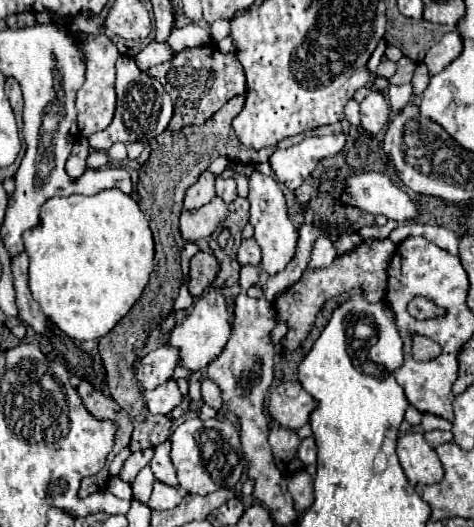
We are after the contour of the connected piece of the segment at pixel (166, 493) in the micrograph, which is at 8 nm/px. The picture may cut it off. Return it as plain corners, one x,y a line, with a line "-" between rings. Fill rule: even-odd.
155,481
153,493
151,493
151,499
149,499
149,507
151,509
173,509
181,503
181,499
183,499
183,493
177,487

